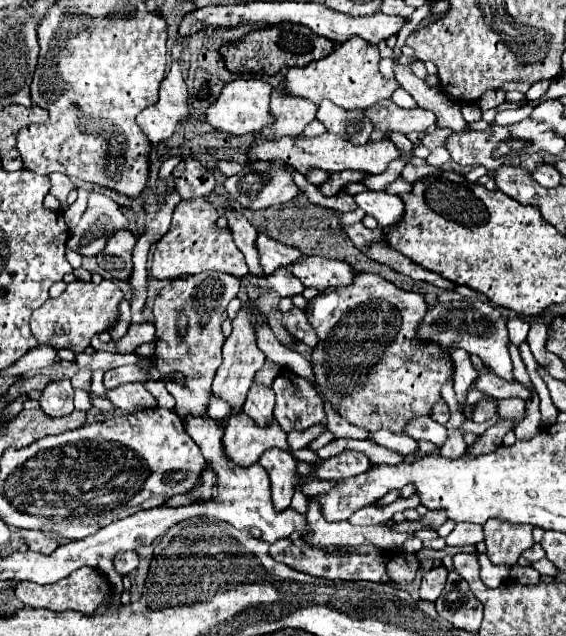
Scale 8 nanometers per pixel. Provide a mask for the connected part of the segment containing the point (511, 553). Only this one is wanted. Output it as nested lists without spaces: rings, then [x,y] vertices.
[[[492,519],[484,525],[484,543],[486,555],[494,565],[514,565],[522,551],[534,545],[532,527]]]

